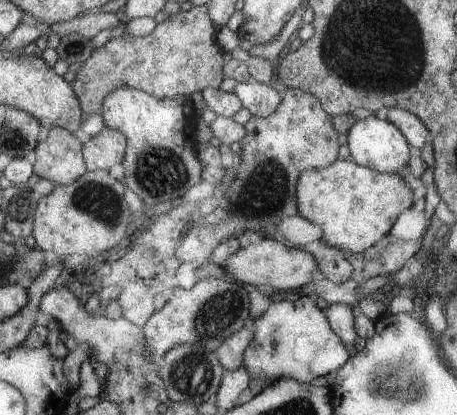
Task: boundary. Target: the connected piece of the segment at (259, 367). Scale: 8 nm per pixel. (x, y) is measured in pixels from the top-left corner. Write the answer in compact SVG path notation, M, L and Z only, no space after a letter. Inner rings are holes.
M301 295L294 301L270 297L266 311L254 318L252 325L254 331L241 359L249 379L263 382L267 377L272 383L280 378L290 378L298 383L309 383L314 377L330 376L350 357L327 317L307 296Z

